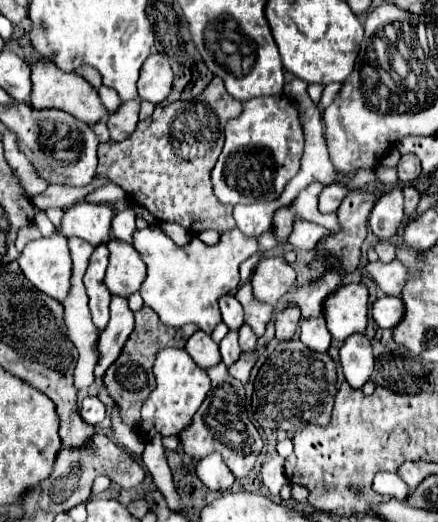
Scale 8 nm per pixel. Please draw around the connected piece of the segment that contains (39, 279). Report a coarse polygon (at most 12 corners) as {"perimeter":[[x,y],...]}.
{"perimeter":[[62,234],[28,242],[18,258],[38,290],[64,302],[72,260]]}

